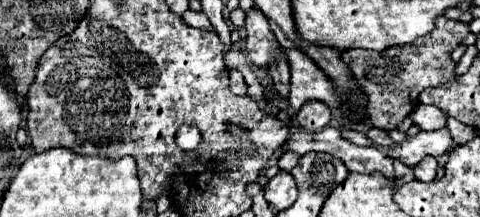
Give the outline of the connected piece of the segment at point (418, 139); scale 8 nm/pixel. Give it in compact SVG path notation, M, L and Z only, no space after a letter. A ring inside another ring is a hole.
M440 128L434 132L420 130L416 136L402 140L394 148L390 148L386 154L390 158L398 158L406 162L408 166L416 166L424 156L444 156L454 146L454 138L450 136L448 128Z

